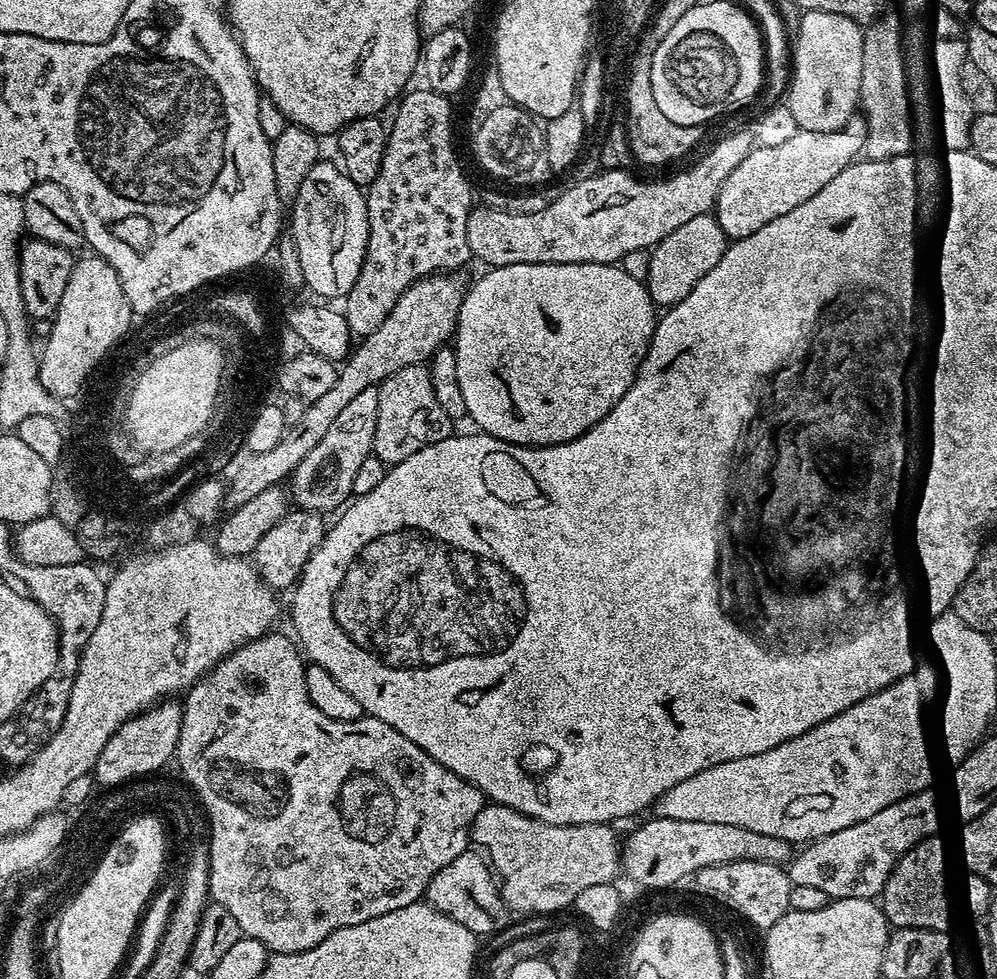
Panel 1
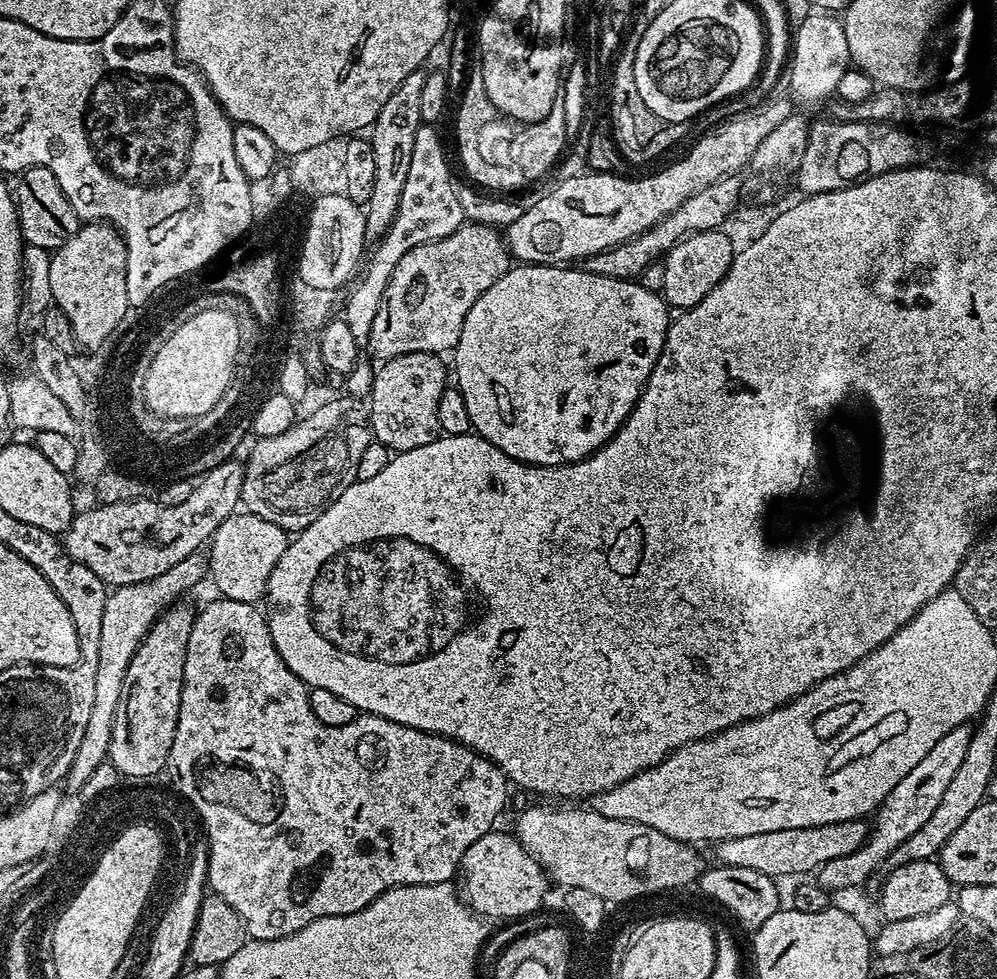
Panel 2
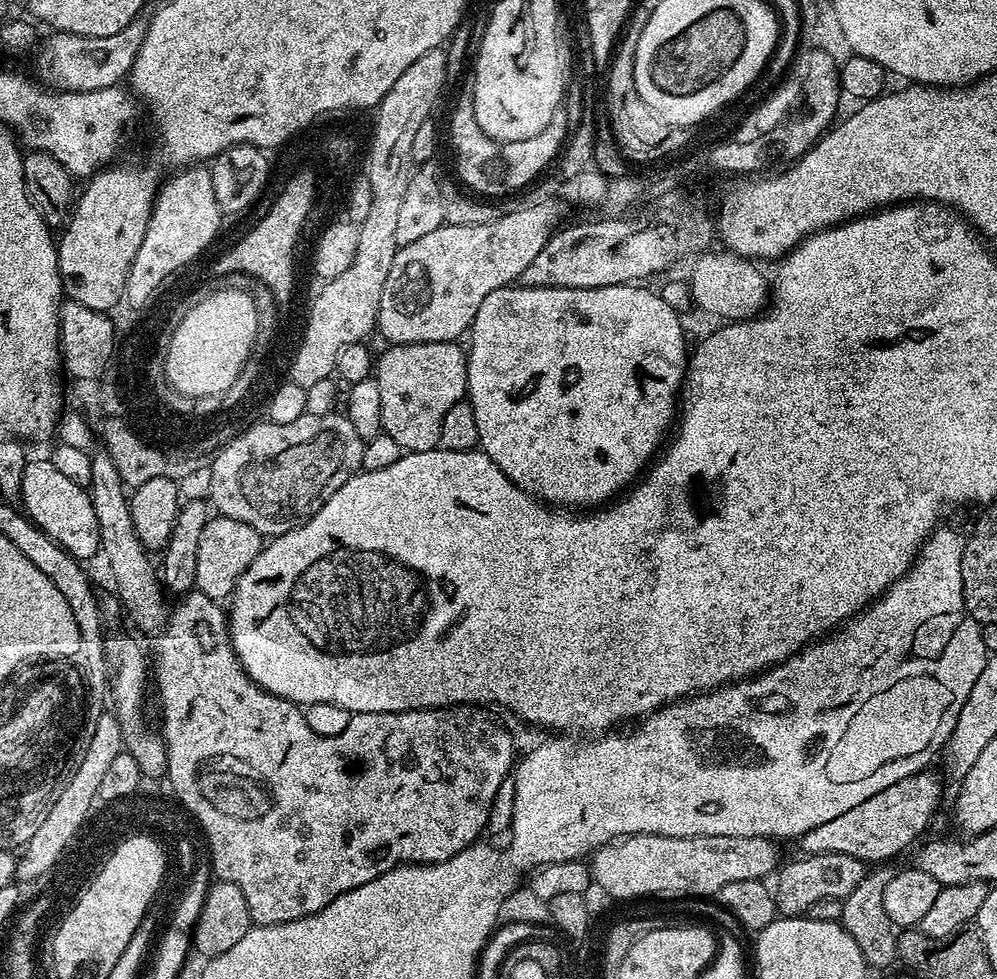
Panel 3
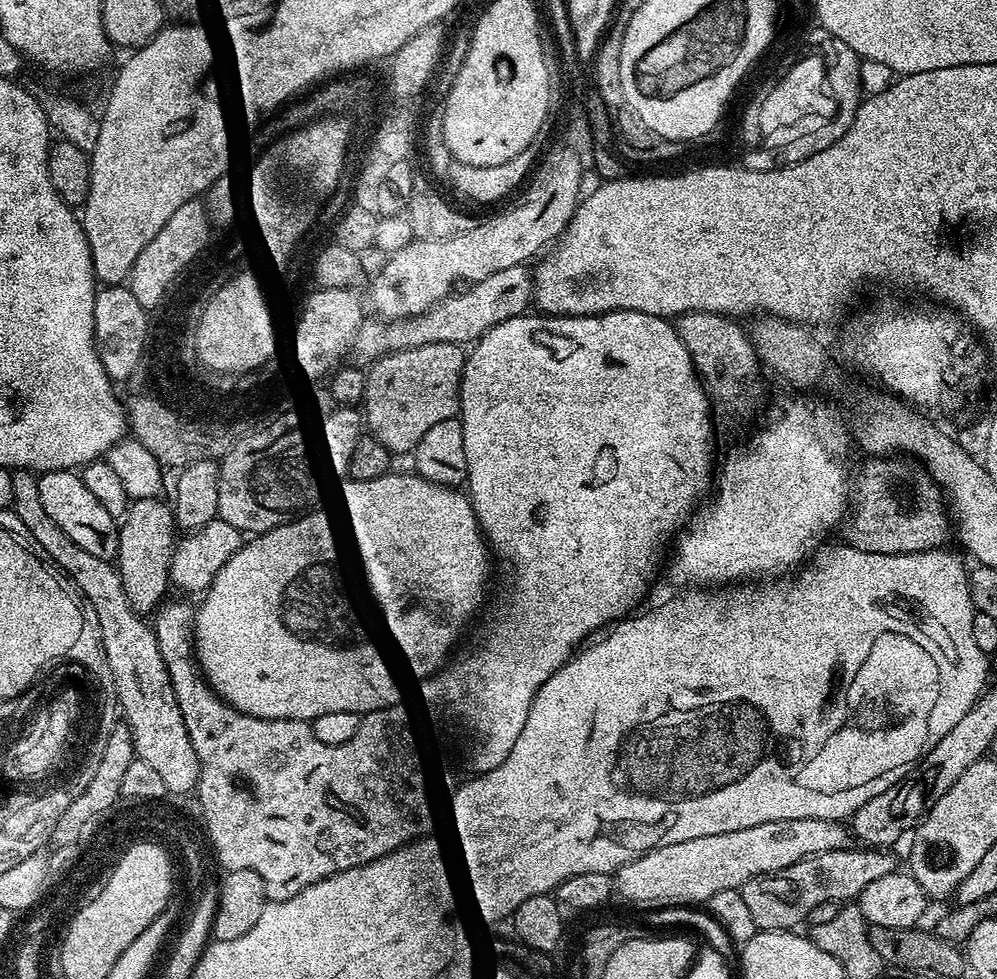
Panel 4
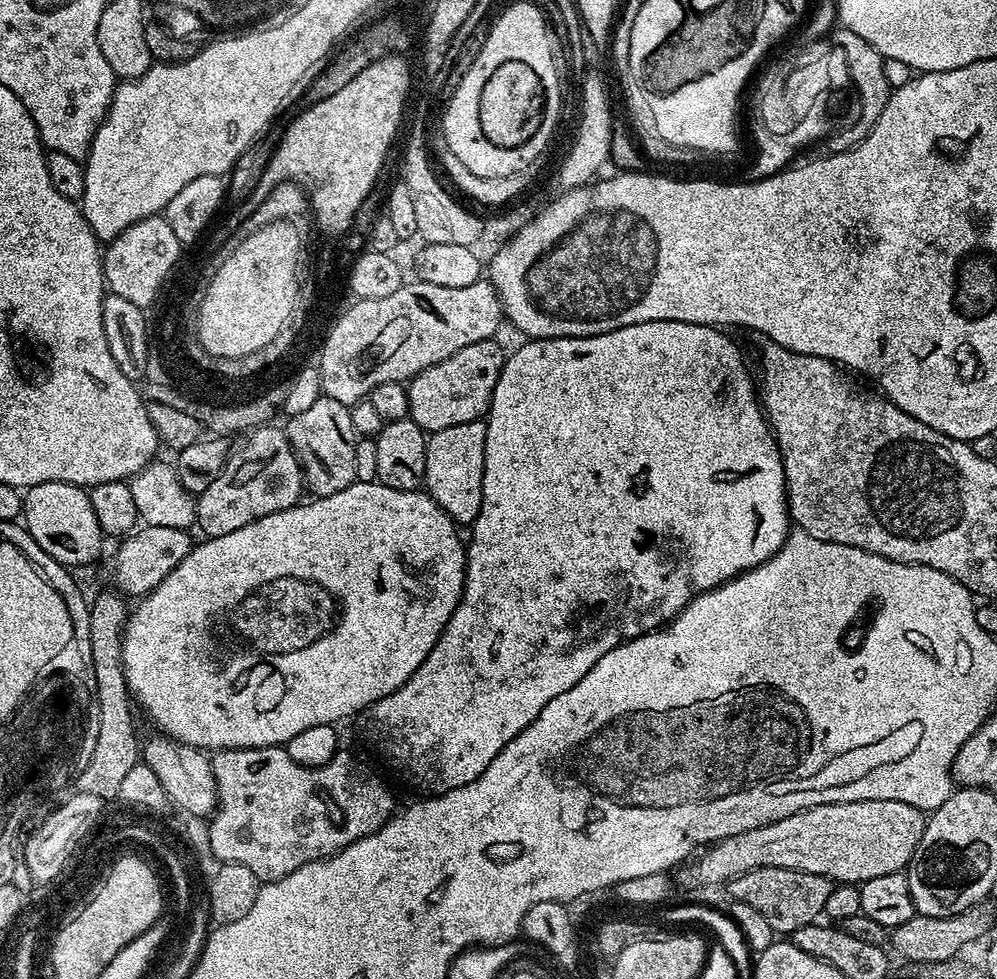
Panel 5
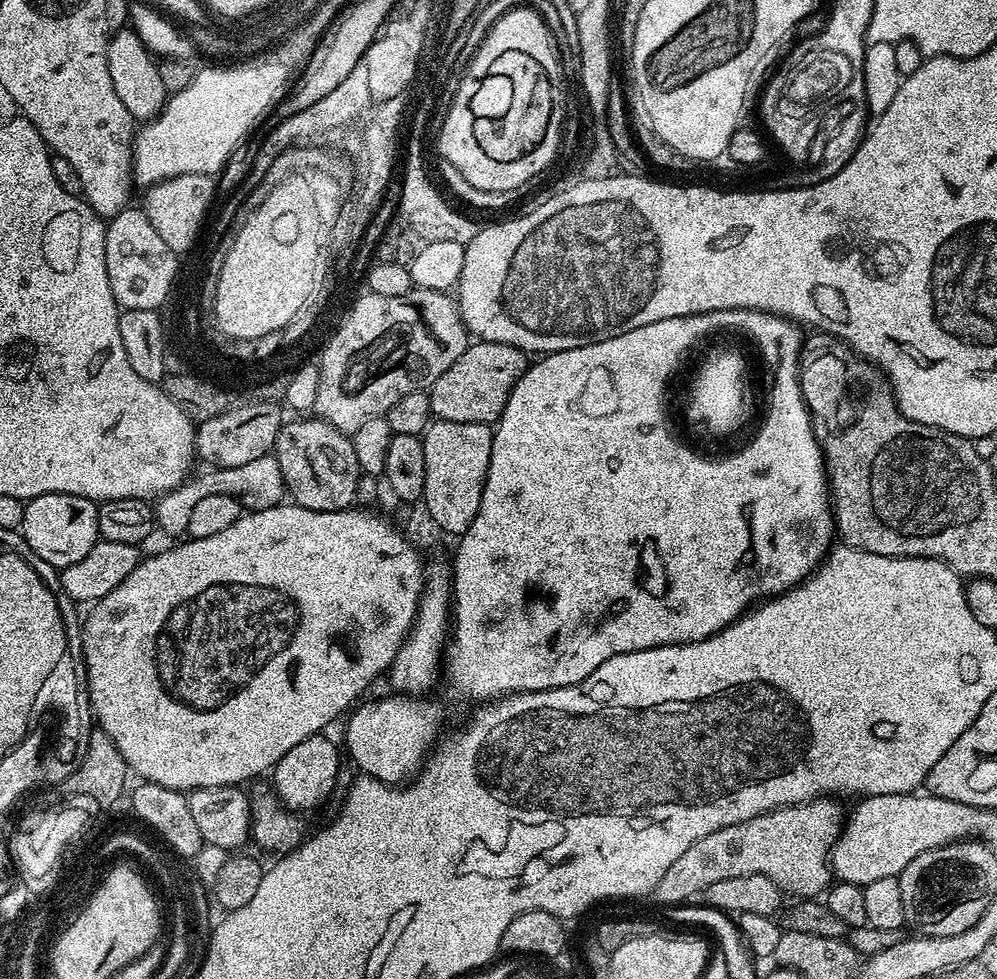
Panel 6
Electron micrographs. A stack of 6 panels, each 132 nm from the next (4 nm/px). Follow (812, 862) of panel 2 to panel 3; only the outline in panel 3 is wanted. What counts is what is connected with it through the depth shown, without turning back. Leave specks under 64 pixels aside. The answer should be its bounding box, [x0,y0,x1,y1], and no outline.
[799,770,944,866]

